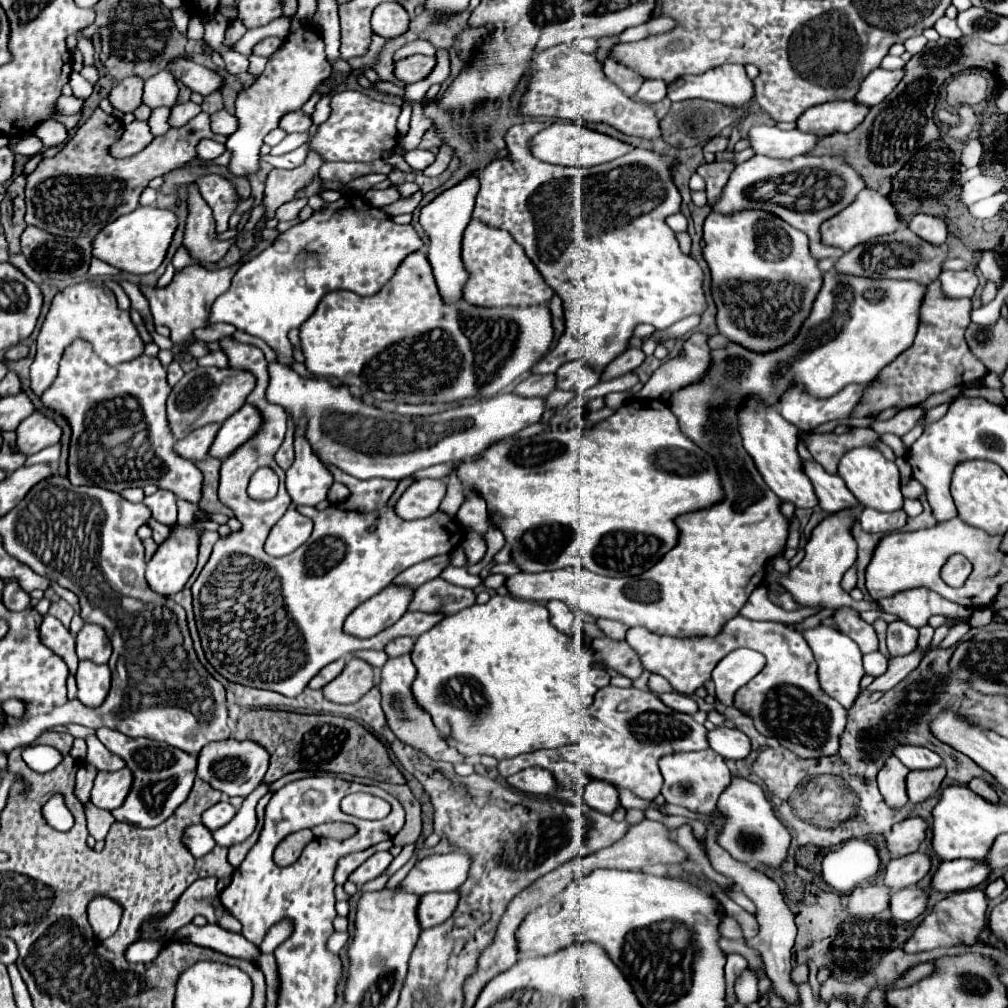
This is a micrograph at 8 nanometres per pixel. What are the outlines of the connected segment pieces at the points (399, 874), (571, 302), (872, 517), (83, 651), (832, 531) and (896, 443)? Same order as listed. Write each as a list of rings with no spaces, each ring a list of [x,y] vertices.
[[[414,855],[401,869],[399,869],[394,875],[392,875],[387,882],[385,888],[386,889],[392,889],[396,888],[400,881],[406,877],[410,869],[415,865],[416,863],[416,855]]]
[[[536,121],[516,125],[508,131],[508,155],[492,161],[484,167],[486,171],[480,173],[480,193],[476,197],[472,217],[510,231],[510,235],[524,247],[530,261],[542,273],[544,281],[564,301],[566,331],[552,353],[546,353],[544,359],[532,367],[532,373],[556,373],[562,361],[590,365],[602,373],[614,357],[626,351],[626,343],[638,323],[650,323],[656,329],[666,329],[684,317],[700,315],[704,309],[702,269],[692,257],[680,251],[674,231],[664,223],[668,215],[680,211],[682,197],[672,177],[672,169],[678,165],[678,161],[658,151],[634,149],[620,159],[588,169],[544,163],[528,149],[528,139],[532,139],[532,135],[538,131],[534,125]]]
[[[864,509],[860,513],[860,525],[868,533],[892,533],[900,531],[908,523],[906,511],[892,511],[892,513],[878,513],[872,509]]]
[[[84,625],[76,635],[78,659],[92,663],[108,663],[112,647],[106,631],[98,625]]]
[[[842,511],[840,515],[826,517],[814,531],[810,541],[804,547],[804,559],[796,569],[790,569],[784,579],[780,579],[780,585],[792,595],[792,599],[800,607],[820,607],[820,609],[836,609],[842,605],[854,607],[858,611],[866,609],[880,609],[876,601],[854,601],[842,587],[842,575],[854,565],[856,561],[856,541],[850,535],[850,527],[854,517],[860,511]]]
[[[884,434],[880,437],[881,441],[887,444],[895,453],[895,456],[903,457],[907,453],[907,449],[900,437],[892,434]]]

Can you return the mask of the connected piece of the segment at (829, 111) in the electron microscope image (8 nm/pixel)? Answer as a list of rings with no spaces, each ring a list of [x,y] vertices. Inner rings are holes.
[[[830,101],[804,111],[798,117],[796,127],[804,133],[826,137],[838,131],[852,131],[866,113],[868,109],[860,107],[854,101]]]

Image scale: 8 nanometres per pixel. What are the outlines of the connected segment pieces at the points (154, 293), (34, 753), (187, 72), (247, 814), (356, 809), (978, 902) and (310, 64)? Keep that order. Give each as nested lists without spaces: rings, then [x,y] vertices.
[[[235,263],[225,269],[208,270],[202,265],[188,265],[180,271],[176,271],[174,279],[170,285],[166,287],[156,287],[156,289],[146,289],[145,286],[140,286],[140,289],[148,301],[150,301],[150,311],[152,311],[152,317],[154,317],[154,323],[156,325],[166,325],[170,327],[172,335],[170,339],[174,343],[186,343],[190,337],[192,337],[192,331],[198,329],[198,327],[204,327],[206,325],[206,319],[208,319],[208,311],[210,311],[210,305],[214,303],[214,299],[218,295],[226,292],[228,289],[228,283],[231,283],[232,277],[236,271],[240,268],[238,263]]]
[[[30,745],[22,751],[22,759],[30,769],[38,773],[46,773],[52,771],[56,765],[60,765],[64,755],[50,745]]]
[[[180,57],[178,61],[168,65],[168,71],[174,75],[174,79],[182,81],[186,87],[200,95],[210,95],[212,91],[222,87],[222,77],[216,75],[214,71],[206,69],[204,65],[198,65],[190,59]]]
[[[258,785],[258,789],[244,799],[242,807],[238,809],[238,813],[234,815],[234,819],[230,823],[226,823],[224,827],[216,829],[212,835],[214,835],[214,841],[222,847],[232,847],[236,843],[242,843],[244,839],[248,839],[256,827],[256,813],[254,813],[254,807],[258,803],[258,799],[266,793],[268,787],[264,785]]]
[[[368,793],[346,795],[342,799],[342,809],[360,819],[384,819],[390,813],[390,805],[384,799]]]
[[[968,889],[966,893],[960,891],[960,893],[954,893],[950,897],[944,897],[942,901],[938,901],[934,905],[932,913],[928,913],[924,917],[924,921],[916,927],[914,935],[906,941],[904,951],[908,951],[908,953],[926,951],[926,949],[930,949],[926,943],[950,943],[950,945],[964,943],[964,945],[972,945],[978,939],[984,939],[984,941],[1004,949],[1004,943],[1000,943],[992,933],[984,933],[986,907],[988,907],[988,897],[982,889]]]
[[[302,25],[286,37],[284,45],[268,57],[264,73],[254,81],[254,85],[242,89],[236,99],[236,117],[238,117],[238,131],[232,133],[226,141],[226,147],[232,151],[230,171],[234,175],[250,175],[258,171],[260,165],[260,147],[262,139],[278,127],[280,115],[288,111],[300,109],[314,89],[326,81],[332,73],[332,65],[326,61],[324,55],[324,41],[322,35],[314,25]]]

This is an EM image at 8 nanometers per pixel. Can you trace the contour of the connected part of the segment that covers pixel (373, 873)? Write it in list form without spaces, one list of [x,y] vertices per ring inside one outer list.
[[[384,851],[384,853],[374,853],[370,859],[366,859],[366,861],[358,867],[348,879],[360,887],[360,885],[364,885],[366,881],[372,881],[372,879],[376,879],[378,875],[382,875],[382,873],[386,871],[386,867],[392,863],[392,859],[394,859],[394,857],[392,857],[388,851]]]

